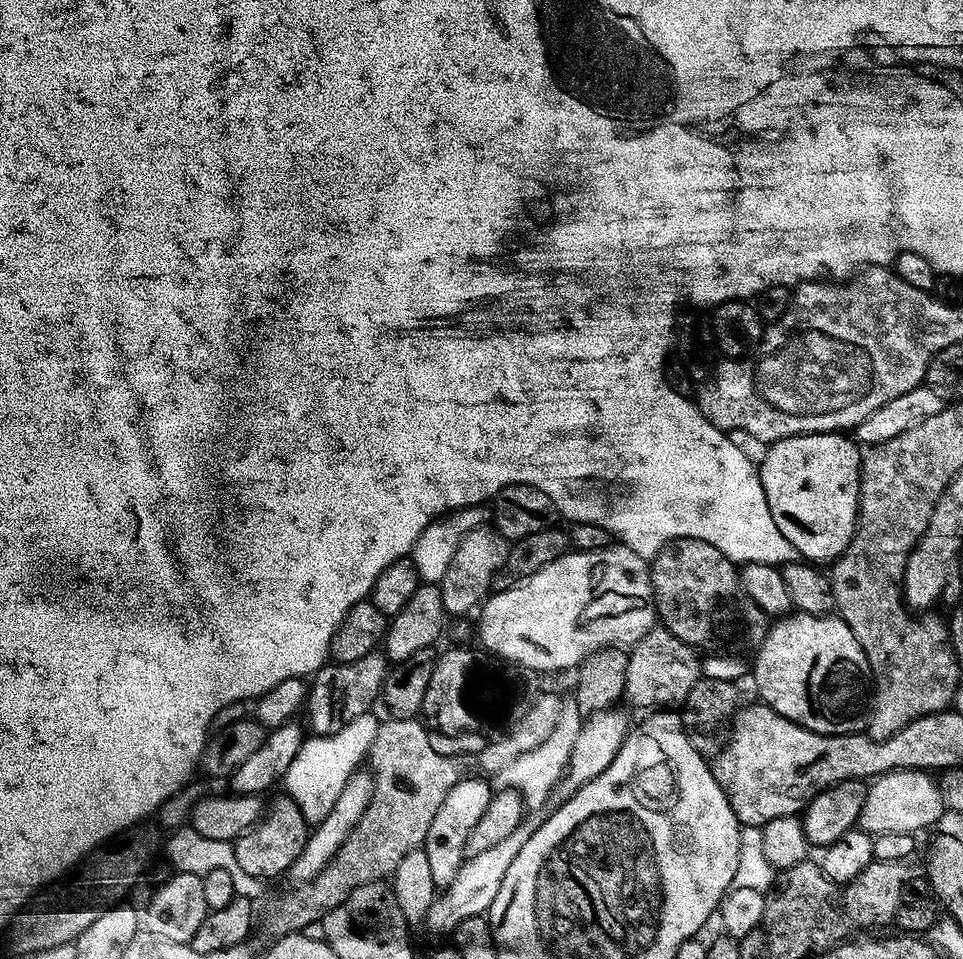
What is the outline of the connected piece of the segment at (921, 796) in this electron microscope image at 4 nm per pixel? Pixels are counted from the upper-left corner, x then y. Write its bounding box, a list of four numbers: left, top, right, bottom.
[859,768,946,834]

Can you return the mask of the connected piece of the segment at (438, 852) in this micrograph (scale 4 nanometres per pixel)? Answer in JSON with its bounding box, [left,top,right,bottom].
[422,778,493,889]

